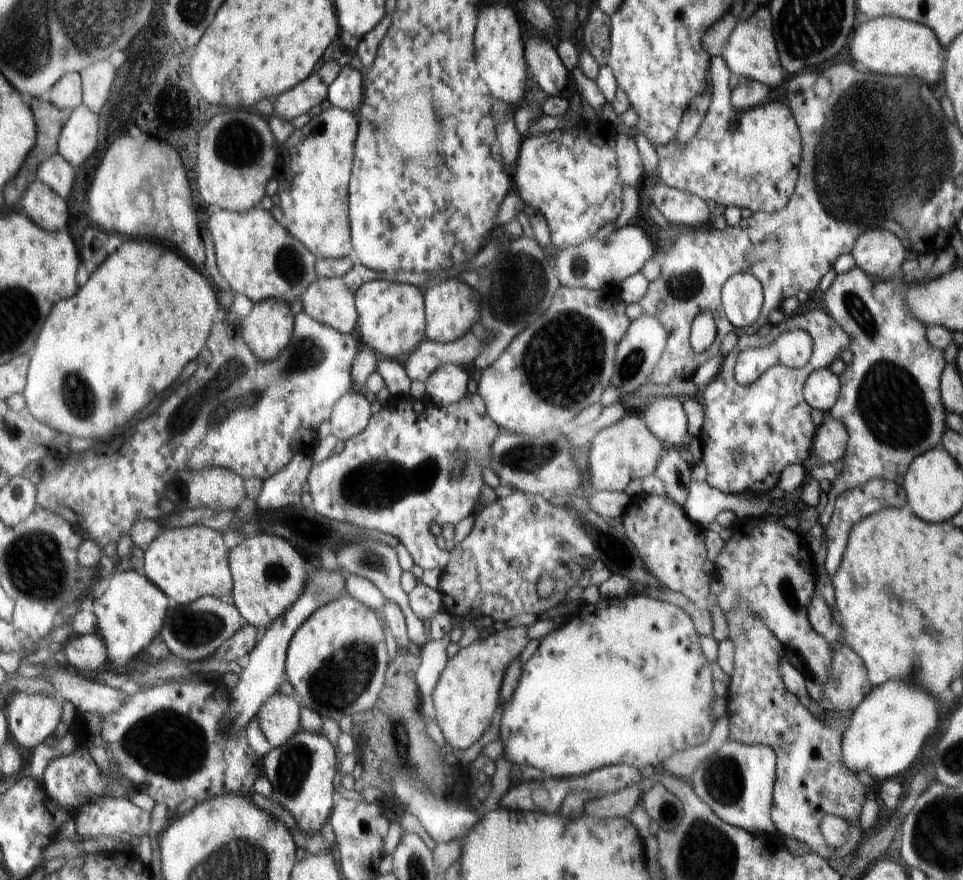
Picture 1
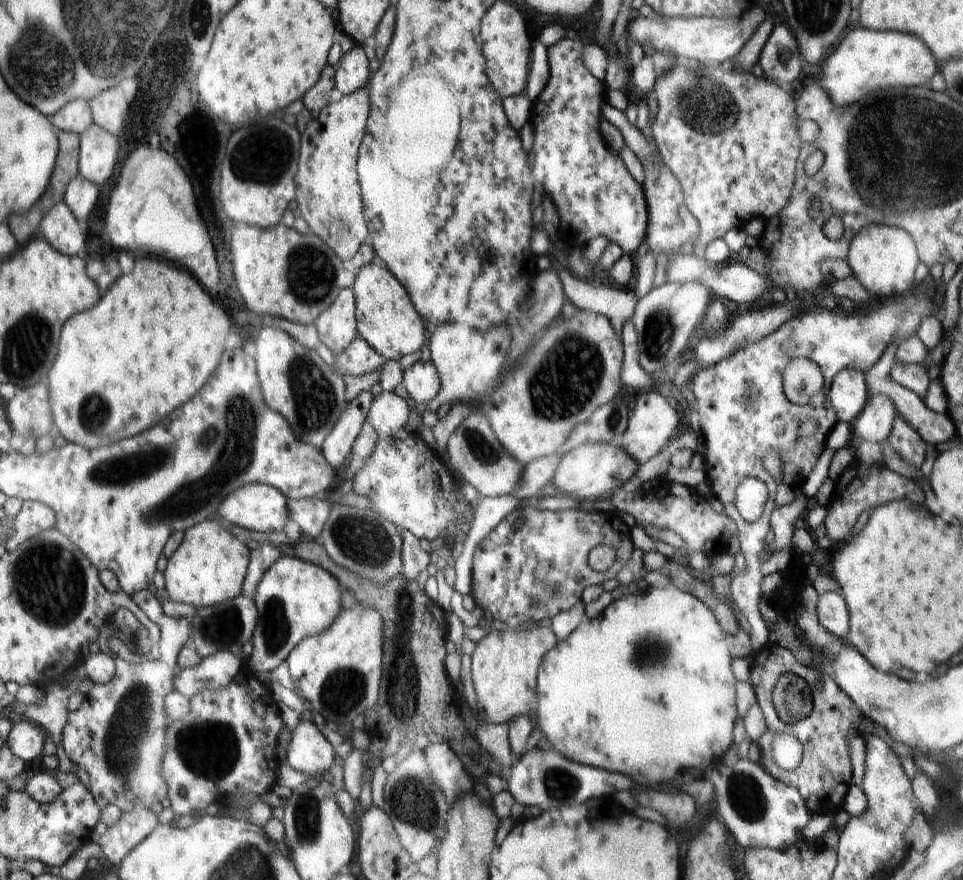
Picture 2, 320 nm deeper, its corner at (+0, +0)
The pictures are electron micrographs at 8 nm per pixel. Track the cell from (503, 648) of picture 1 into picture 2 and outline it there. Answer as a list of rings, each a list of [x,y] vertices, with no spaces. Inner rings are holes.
[[[534,624],[531,629],[521,627],[504,630],[502,632],[488,633],[476,643],[476,648],[471,656],[471,674],[474,690],[477,694],[480,713],[488,723],[506,723],[517,715],[527,715],[531,712],[534,696],[537,697],[537,674],[543,656],[556,646],[556,637],[550,627]]]

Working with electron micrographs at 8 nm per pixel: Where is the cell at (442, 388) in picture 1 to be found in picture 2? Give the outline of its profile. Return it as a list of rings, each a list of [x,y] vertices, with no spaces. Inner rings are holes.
[[[418,361],[409,366],[403,372],[402,383],[416,406],[424,406],[441,391],[440,375],[432,361]]]

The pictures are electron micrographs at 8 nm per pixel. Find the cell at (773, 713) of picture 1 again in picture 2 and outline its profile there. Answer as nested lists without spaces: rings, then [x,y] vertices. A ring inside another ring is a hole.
[[[769,644],[762,647],[755,653],[752,668],[754,674],[751,676],[751,684],[755,690],[757,704],[764,714],[767,724],[767,731],[761,736],[758,745],[762,751],[762,768],[770,774],[776,774],[776,778],[794,787],[805,800],[807,809],[811,816],[821,815],[843,810],[844,797],[852,783],[852,767],[850,765],[850,755],[846,737],[849,734],[860,734],[857,728],[861,717],[866,717],[861,710],[846,696],[846,693],[836,684],[834,676],[827,669],[822,672],[805,667],[796,661],[796,658],[789,649],[778,644]],[[777,735],[792,735],[799,740],[802,747],[800,764],[793,770],[780,770],[775,760],[772,760],[773,739]]]

